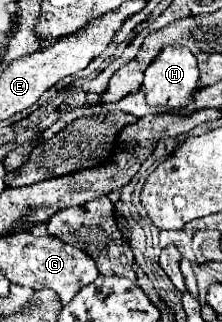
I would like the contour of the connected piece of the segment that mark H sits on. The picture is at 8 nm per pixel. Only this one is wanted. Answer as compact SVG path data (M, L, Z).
M165 45L144 72L143 87L149 105L175 105L183 109L197 91L197 59L185 47Z

